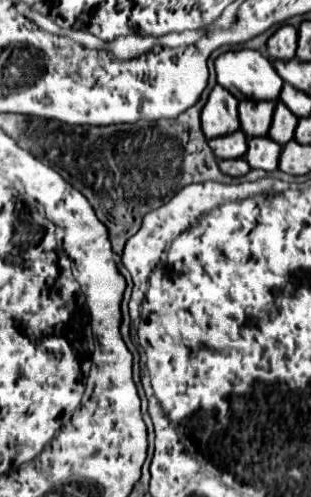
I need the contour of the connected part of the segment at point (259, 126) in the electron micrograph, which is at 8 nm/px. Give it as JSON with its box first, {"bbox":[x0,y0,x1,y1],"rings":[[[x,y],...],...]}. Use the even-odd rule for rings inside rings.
{"bbox":[238,101,276,137],"rings":[[[240,101],[238,115],[240,115],[242,131],[248,137],[268,135],[274,107],[276,107],[274,101]]]}

